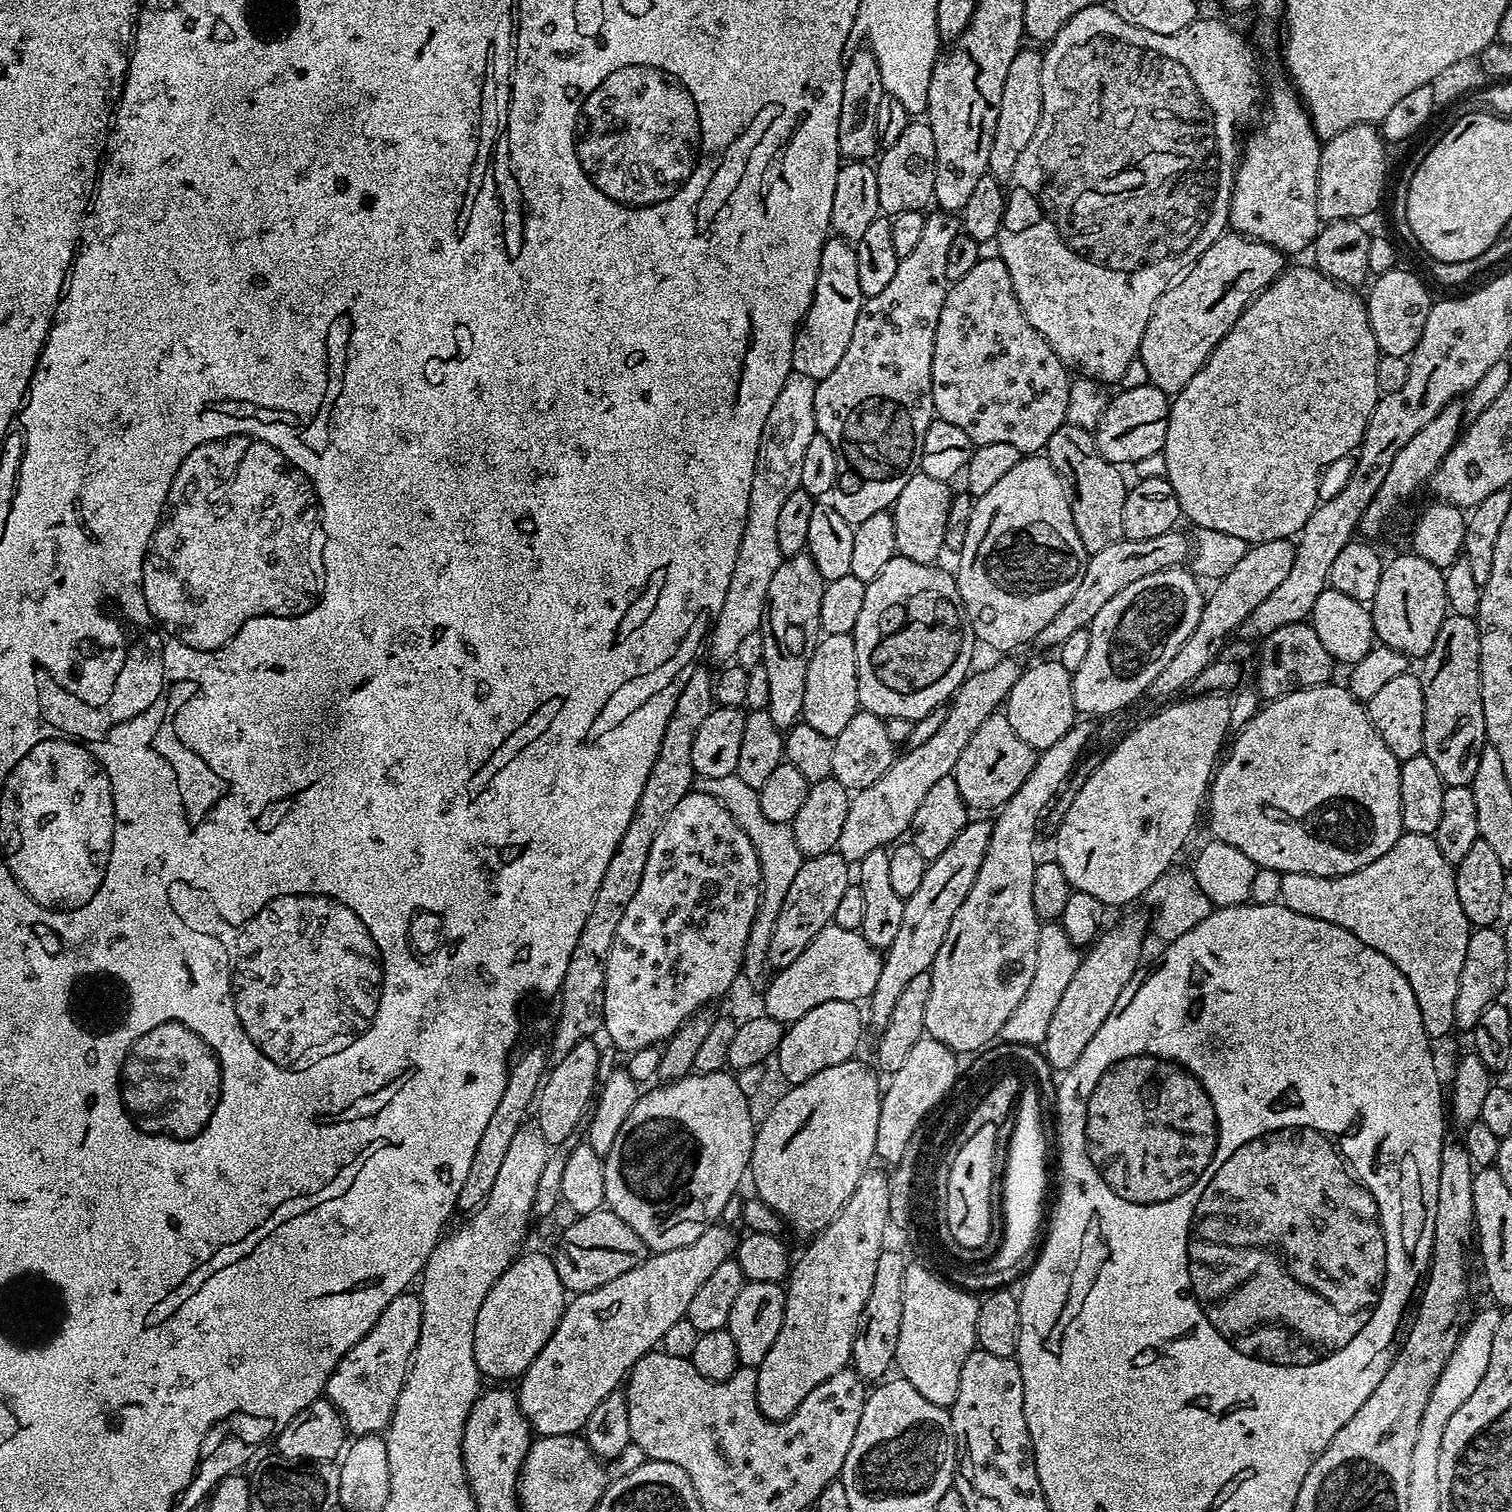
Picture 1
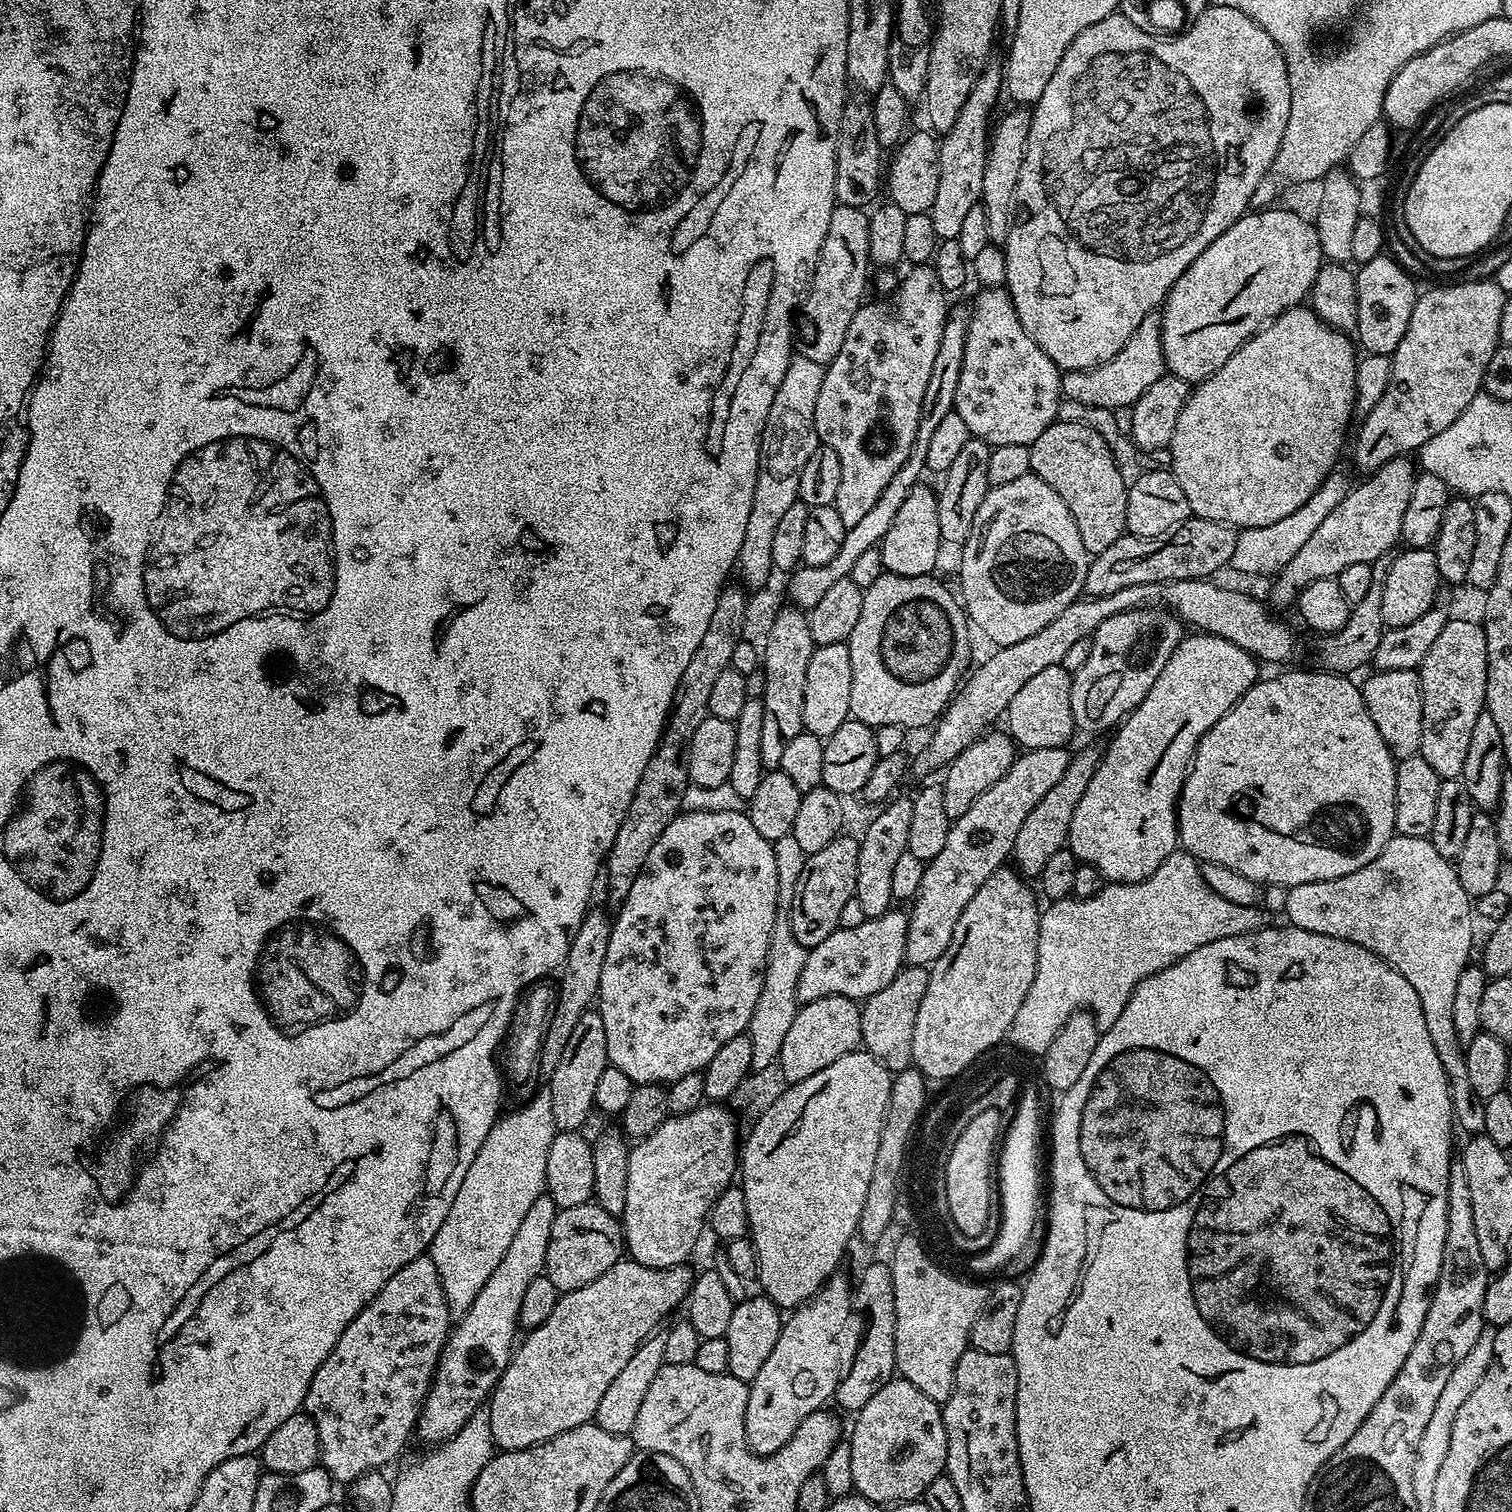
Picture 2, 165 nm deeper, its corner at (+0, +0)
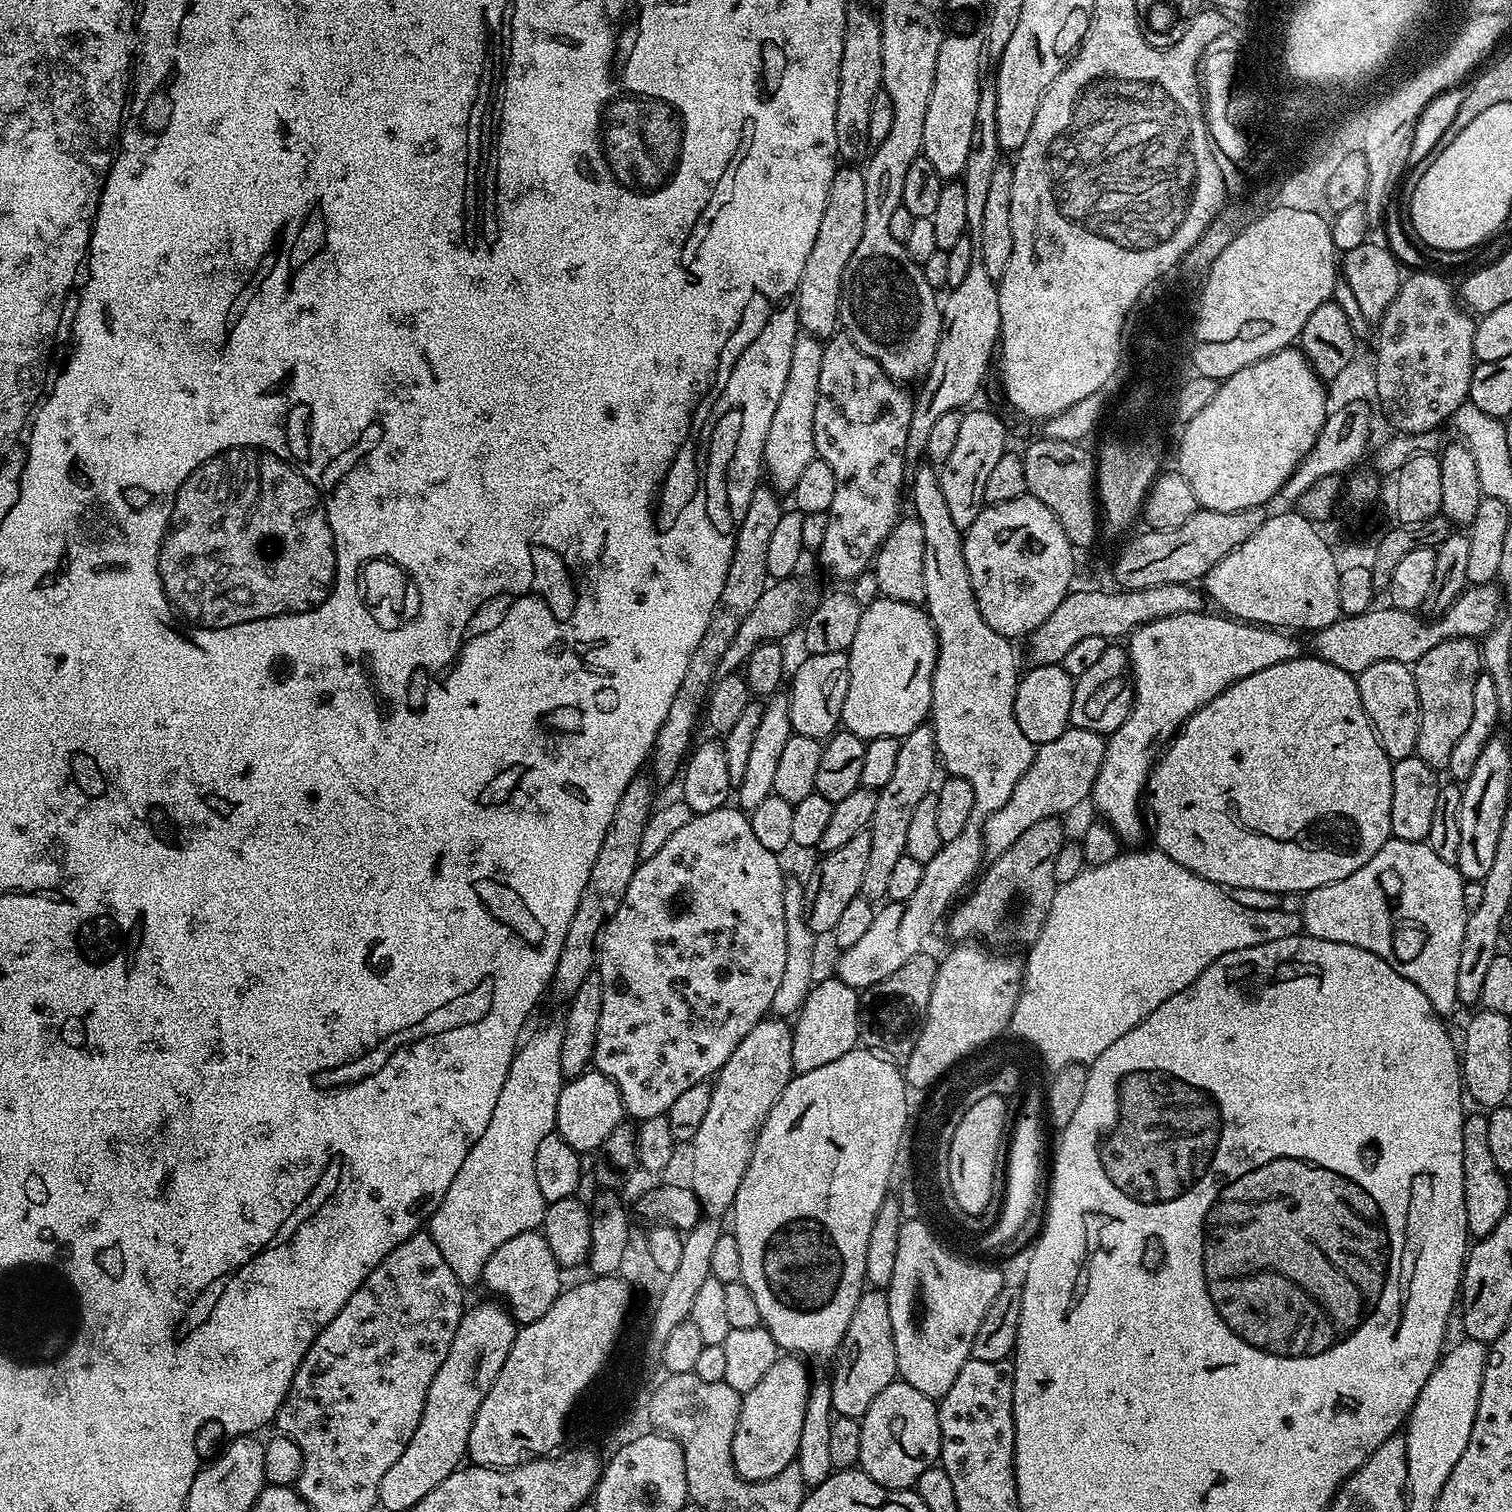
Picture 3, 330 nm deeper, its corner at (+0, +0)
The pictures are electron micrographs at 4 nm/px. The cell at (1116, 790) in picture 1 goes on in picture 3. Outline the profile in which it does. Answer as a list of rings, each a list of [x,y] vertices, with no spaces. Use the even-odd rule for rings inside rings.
[[[1205,610],[1194,614],[1174,614],[1170,618],[1158,618],[1137,628],[1127,637],[1130,680],[1134,685],[1132,708],[1128,712],[1126,722],[1122,722],[1122,726],[1118,726],[1118,730],[1114,730],[1107,737],[1102,766],[1098,770],[1098,778],[1094,782],[1090,797],[1090,804],[1100,811],[1099,819],[1113,828],[1125,845],[1135,845],[1132,843],[1143,832],[1145,835],[1142,797],[1146,792],[1148,776],[1152,773],[1156,761],[1160,759],[1160,753],[1168,747],[1168,741],[1179,732],[1180,727],[1198,709],[1206,706],[1206,702],[1218,698],[1218,694],[1222,694],[1222,690],[1226,690],[1234,682],[1250,678],[1250,674],[1258,674],[1258,670],[1266,670],[1266,666],[1297,660],[1302,654],[1302,648],[1292,637],[1295,635],[1291,631],[1249,624],[1223,614],[1211,616],[1210,612]]]

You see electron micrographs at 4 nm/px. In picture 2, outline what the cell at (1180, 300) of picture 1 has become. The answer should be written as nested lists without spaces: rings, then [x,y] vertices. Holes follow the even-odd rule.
[[[1281,206],[1252,210],[1226,229],[1174,282],[1162,305],[1162,352],[1165,369],[1171,375],[1195,386],[1210,378],[1251,336],[1256,335],[1269,320],[1276,319],[1288,308],[1305,303],[1314,286],[1314,278],[1322,263],[1315,223]]]

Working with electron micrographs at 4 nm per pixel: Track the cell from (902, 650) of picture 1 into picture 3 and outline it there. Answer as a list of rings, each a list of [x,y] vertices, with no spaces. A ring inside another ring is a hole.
[[[879,599],[860,613],[858,622],[858,634],[854,634],[854,642],[847,650],[848,654],[848,689],[846,690],[846,702],[842,702],[842,714],[840,723],[847,731],[853,732],[858,738],[864,741],[870,741],[874,738],[890,738],[895,736],[903,738],[909,736],[919,724],[925,723],[929,719],[932,711],[932,675],[936,665],[936,655],[938,654],[938,642],[936,641],[936,631],[932,625],[931,618],[927,611],[919,604],[907,604],[897,600]]]

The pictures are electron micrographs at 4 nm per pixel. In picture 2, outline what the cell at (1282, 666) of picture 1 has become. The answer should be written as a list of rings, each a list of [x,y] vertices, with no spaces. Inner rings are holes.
[[[1379,556],[1372,566],[1372,585],[1370,591],[1362,597],[1362,602],[1351,605],[1348,610],[1348,621],[1338,631],[1324,634],[1316,644],[1316,660],[1321,669],[1337,674],[1353,674],[1360,667],[1371,665],[1374,650],[1378,650],[1378,642],[1382,642],[1382,634],[1386,625],[1382,618],[1382,586],[1386,582],[1386,574],[1390,570],[1393,557]]]

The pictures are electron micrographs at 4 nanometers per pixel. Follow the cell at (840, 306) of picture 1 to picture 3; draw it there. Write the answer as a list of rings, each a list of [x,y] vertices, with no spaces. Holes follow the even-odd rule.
[[[856,166],[837,167],[834,182],[830,182],[830,194],[826,194],[826,210],[822,210],[822,226],[818,226],[814,246],[810,246],[810,258],[806,258],[806,266],[802,266],[802,278],[798,282],[794,297],[796,319],[799,327],[803,331],[805,328],[812,335],[809,337],[828,338],[837,331],[840,319],[842,274],[846,270],[846,262],[850,262],[850,254],[854,254],[858,242],[862,239],[862,222],[864,219],[866,219],[866,182],[863,171]]]

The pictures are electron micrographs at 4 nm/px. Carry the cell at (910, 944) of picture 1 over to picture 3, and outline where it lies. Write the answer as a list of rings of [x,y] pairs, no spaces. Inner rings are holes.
[[[1069,726],[1065,732],[1058,734],[1054,742],[1046,742],[1036,748],[1036,756],[1030,762],[1030,770],[1022,774],[1014,794],[994,814],[984,819],[984,850],[989,857],[995,858],[1006,854],[1034,822],[1063,817],[1063,812],[1076,808],[1092,795],[1092,787],[1098,778],[1102,766],[1106,740],[1101,733],[1094,730],[1082,730]]]

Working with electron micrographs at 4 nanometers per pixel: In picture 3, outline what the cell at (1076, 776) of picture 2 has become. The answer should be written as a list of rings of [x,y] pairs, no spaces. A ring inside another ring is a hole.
[[[1056,818],[1034,822],[1034,826],[1030,826],[1030,830],[1026,830],[1026,834],[1022,834],[1022,838],[1018,838],[1018,842],[1014,842],[1006,854],[995,857],[991,861],[992,865],[983,869],[982,875],[975,881],[976,889],[974,884],[947,917],[946,925],[948,924],[948,932],[953,936],[953,941],[979,942],[992,950],[1024,950],[1040,937],[1046,914],[1050,914],[1050,902],[1058,887],[1054,878],[1054,858],[1058,858],[1058,850],[1062,850],[1066,842],[1064,828],[1060,823]]]

